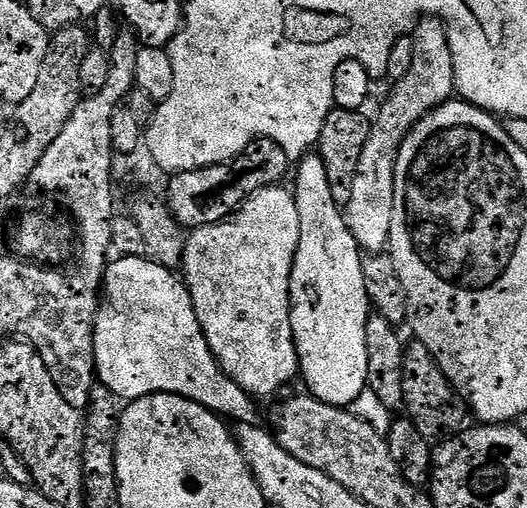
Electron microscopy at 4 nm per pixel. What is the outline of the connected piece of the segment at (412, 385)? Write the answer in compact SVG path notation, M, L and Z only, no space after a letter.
M414 340L411 343L406 346L404 352L402 406L405 417L410 418L412 424L416 424L416 428L420 431L420 436L424 436L424 440L428 440L431 444L447 442L450 438L461 434L467 425L468 407L448 380L448 376L444 376L440 364L434 359L432 352L428 352L428 348L424 348L424 344L420 341Z

